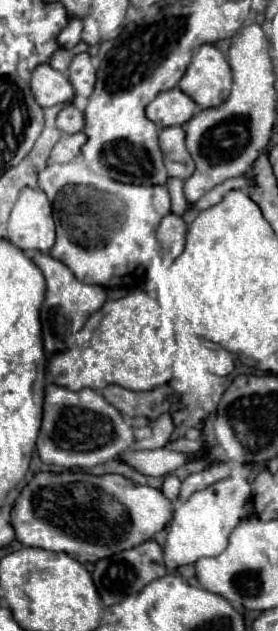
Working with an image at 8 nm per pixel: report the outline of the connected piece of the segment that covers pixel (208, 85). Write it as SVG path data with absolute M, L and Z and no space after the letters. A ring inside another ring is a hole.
M204 44L196 50L178 88L200 108L222 104L232 88L230 64L224 60L224 54L216 46Z

